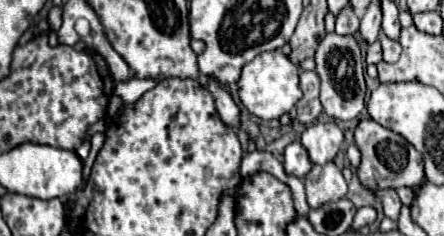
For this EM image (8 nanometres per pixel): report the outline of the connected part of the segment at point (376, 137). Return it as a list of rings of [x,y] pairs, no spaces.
[[[360,120],[360,124],[354,130],[354,144],[358,146],[362,160],[356,170],[360,184],[366,190],[382,190],[382,188],[400,188],[406,186],[410,190],[416,190],[424,182],[424,164],[422,154],[400,134],[380,126],[374,120]]]

